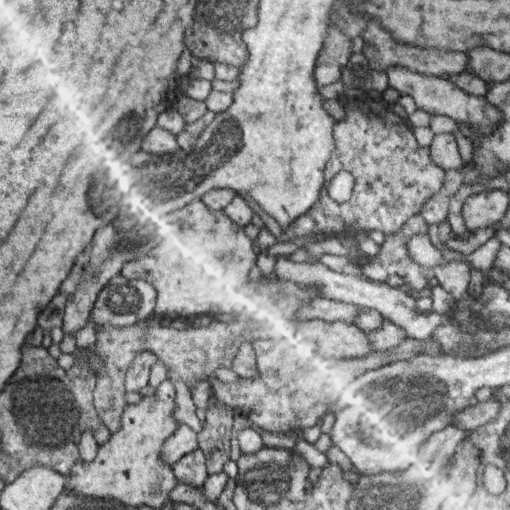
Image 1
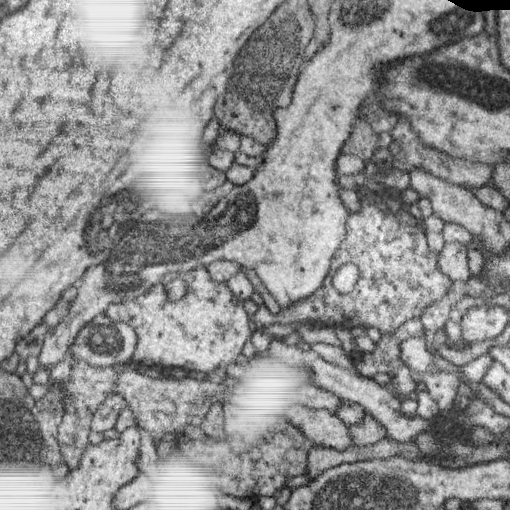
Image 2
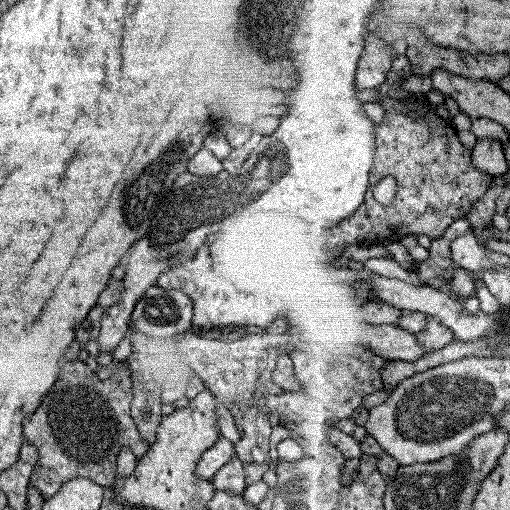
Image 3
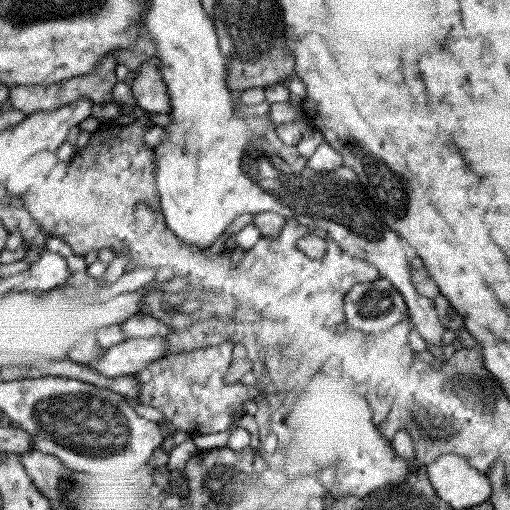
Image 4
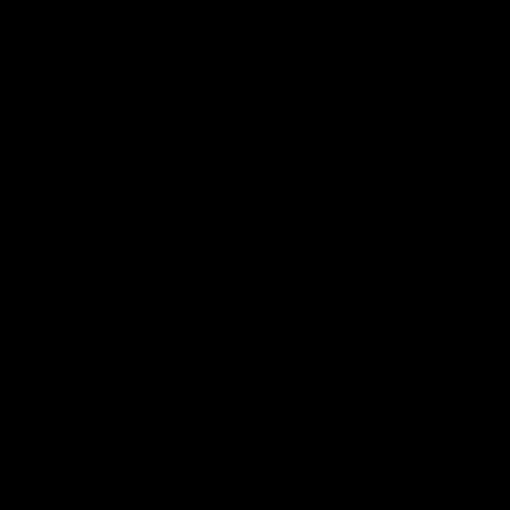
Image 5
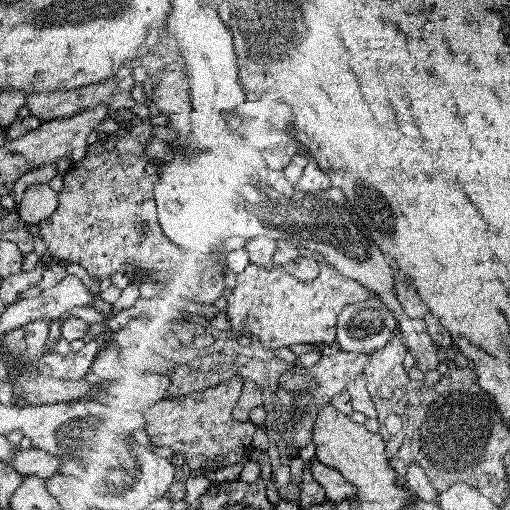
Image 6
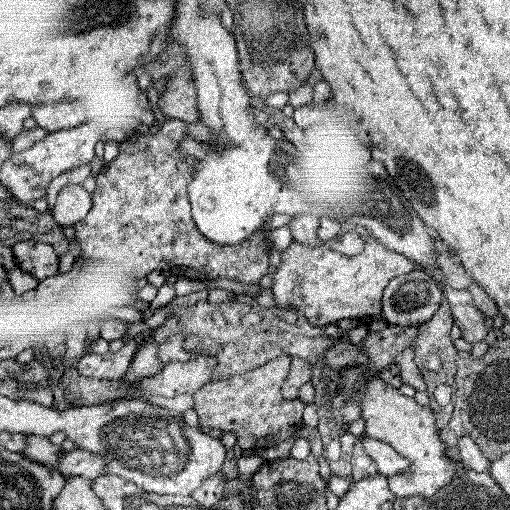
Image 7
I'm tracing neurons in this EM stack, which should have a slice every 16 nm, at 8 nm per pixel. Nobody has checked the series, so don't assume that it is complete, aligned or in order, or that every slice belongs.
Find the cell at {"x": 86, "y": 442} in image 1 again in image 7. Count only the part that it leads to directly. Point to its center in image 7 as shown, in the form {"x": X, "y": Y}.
{"x": 472, "y": 458}

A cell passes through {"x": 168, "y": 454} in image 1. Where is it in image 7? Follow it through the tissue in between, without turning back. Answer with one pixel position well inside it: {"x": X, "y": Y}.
{"x": 389, "y": 462}

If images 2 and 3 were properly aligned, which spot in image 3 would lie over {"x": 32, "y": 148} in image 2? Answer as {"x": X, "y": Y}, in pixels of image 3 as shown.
{"x": 56, "y": 135}

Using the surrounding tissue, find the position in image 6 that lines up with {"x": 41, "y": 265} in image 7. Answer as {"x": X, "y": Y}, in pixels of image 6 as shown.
{"x": 5, "y": 263}

